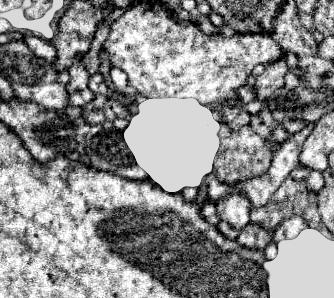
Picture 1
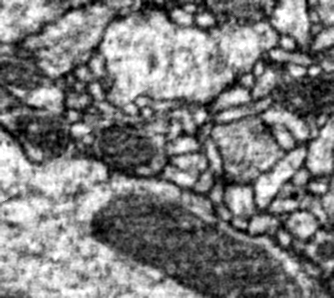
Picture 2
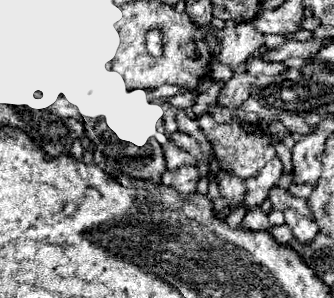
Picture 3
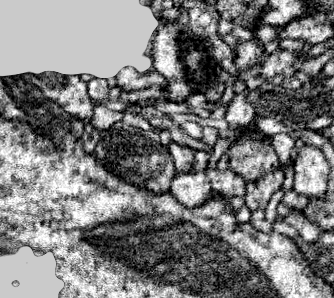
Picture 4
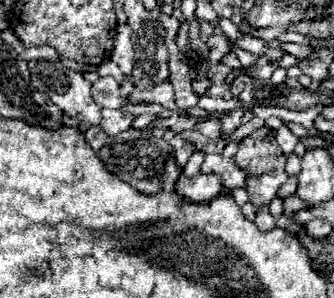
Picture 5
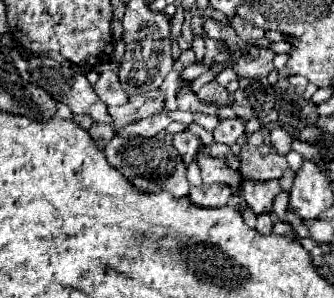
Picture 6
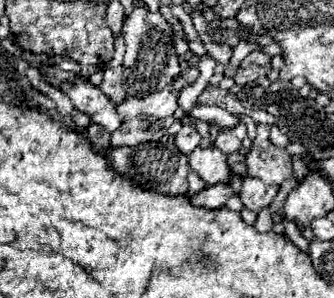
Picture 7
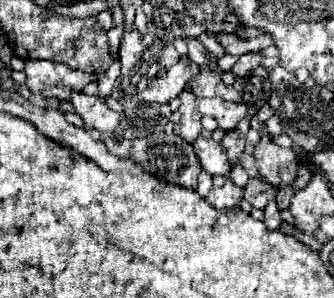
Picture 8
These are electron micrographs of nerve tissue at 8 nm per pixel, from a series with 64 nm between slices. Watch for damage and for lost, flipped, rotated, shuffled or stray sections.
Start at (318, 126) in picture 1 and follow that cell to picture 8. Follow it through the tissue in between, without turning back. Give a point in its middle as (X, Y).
(311, 203)

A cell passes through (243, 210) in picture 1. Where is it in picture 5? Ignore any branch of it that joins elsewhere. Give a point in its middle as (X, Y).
(235, 179)

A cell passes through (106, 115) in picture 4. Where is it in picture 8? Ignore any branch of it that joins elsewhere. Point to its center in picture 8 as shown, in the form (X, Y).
(174, 81)

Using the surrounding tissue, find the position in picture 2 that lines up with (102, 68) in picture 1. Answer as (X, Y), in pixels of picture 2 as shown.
(93, 76)

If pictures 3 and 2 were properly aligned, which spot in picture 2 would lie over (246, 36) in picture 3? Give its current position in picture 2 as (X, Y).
(258, 34)

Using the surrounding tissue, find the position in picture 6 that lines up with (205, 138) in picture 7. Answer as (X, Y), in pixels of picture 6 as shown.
(203, 138)

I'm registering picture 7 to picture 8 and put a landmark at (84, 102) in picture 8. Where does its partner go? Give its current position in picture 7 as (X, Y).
(91, 95)

